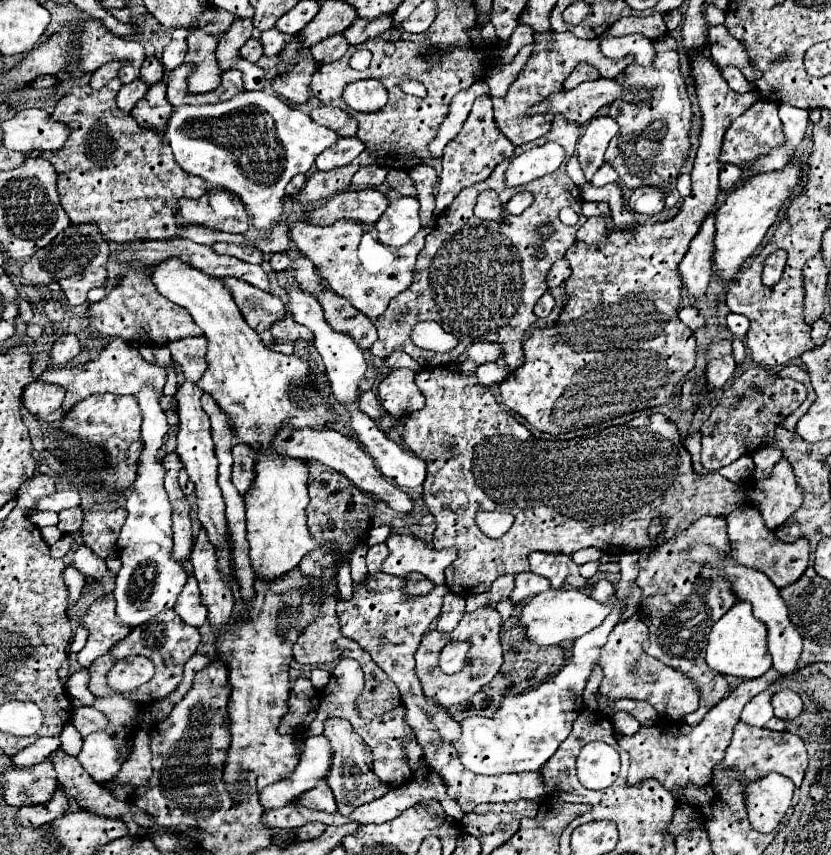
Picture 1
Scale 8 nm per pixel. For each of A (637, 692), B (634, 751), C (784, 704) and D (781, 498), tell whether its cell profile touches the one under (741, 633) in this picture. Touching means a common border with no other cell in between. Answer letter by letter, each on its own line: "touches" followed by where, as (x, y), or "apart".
A: apart
B: touches (758, 677)
C: apart
D: apart

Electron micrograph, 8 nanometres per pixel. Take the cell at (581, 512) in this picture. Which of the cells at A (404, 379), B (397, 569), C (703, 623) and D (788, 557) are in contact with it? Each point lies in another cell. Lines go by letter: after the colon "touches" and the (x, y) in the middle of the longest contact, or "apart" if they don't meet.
A: touches (422, 395)
B: touches (449, 563)
C: touches (692, 524)
D: touches (738, 507)

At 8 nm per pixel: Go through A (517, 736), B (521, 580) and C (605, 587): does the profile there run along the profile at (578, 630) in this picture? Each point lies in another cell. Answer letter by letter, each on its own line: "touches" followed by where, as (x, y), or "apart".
A: touches (600, 622)
B: touches (535, 595)
C: touches (599, 601)

